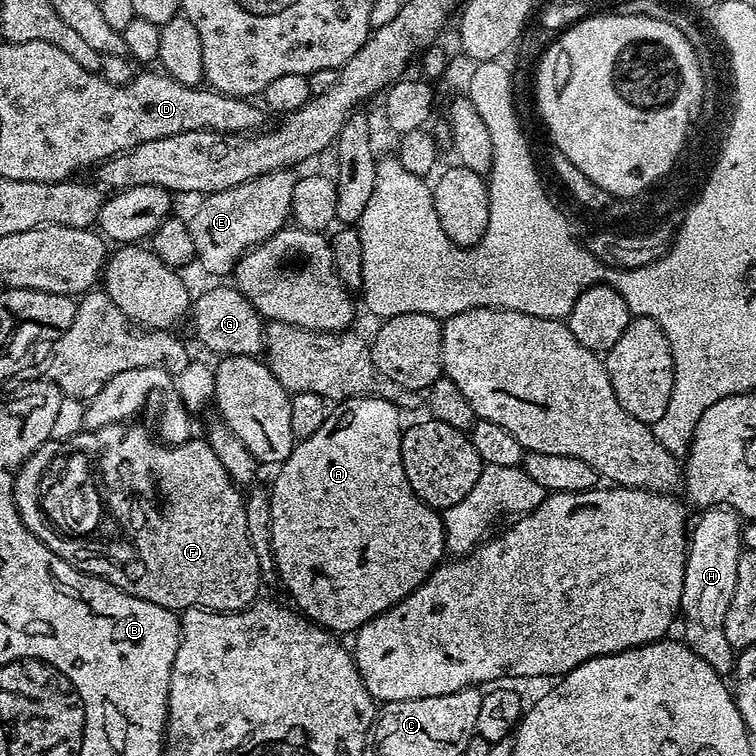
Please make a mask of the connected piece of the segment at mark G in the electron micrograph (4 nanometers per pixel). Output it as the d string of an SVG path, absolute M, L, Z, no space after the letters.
M220 282L217 288L208 288L190 304L190 321L196 336L209 348L221 356L255 356L264 351L265 321L249 300L231 283Z

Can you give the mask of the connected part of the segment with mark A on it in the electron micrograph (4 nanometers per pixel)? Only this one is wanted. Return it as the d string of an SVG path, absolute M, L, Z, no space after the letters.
M355 396L349 400L339 401L339 403L329 411L326 422L322 422L322 426L318 426L318 431L314 434L310 434L310 438L306 438L305 440L292 445L290 458L286 458L284 463L279 465L277 472L280 473L277 474L276 481L274 481L273 484L270 484L270 495L272 498L272 556L276 559L276 574L279 583L284 583L285 590L292 595L293 602L291 601L291 603L295 605L303 615L307 616L309 620L313 620L314 623L319 624L321 628L327 628L328 631L333 634L344 634L340 632L348 632L348 634L355 633L357 628L360 628L366 622L370 622L378 614L390 610L398 602L402 602L402 598L406 598L415 590L415 588L422 586L424 579L426 579L428 575L441 564L446 556L446 549L444 547L443 515L441 515L437 509L431 508L426 502L422 502L422 498L418 498L418 494L414 494L414 490L406 478L406 470L402 466L402 446L400 445L402 423L400 424L400 416L402 416L401 409L397 408L395 404L391 404L390 401L382 399L381 396Z

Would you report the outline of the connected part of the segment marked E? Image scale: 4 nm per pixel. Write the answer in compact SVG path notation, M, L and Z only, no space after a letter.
M292 170L267 172L253 180L242 182L230 190L209 192L187 221L190 238L194 238L196 260L212 276L224 278L233 271L236 261L264 240L280 231L292 216L291 199L297 173Z

